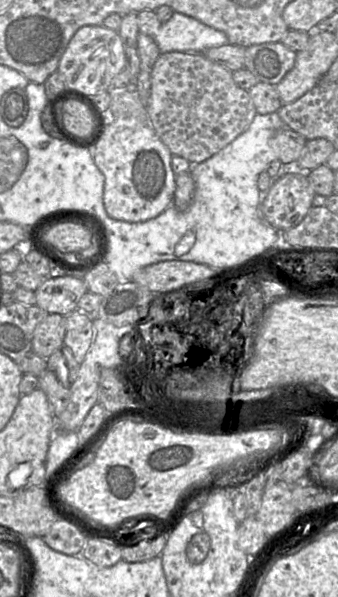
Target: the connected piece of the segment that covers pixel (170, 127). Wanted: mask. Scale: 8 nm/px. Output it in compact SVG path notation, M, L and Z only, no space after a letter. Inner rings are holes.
M201 52L161 53L151 71L151 95L146 106L149 123L172 154L181 156L192 165L218 153L252 123L256 114L277 112L283 105L276 85L259 81L249 90L241 89L226 67L208 59Z

